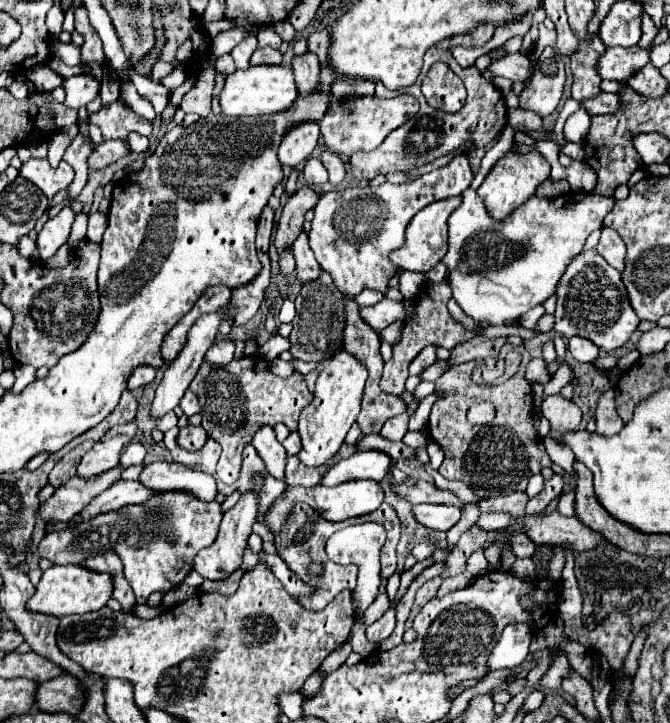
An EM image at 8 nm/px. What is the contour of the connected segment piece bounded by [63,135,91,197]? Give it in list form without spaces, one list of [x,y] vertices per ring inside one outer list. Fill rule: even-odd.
[[[77,135],[73,139],[73,143],[69,145],[69,149],[63,155],[63,159],[75,169],[75,179],[69,185],[69,197],[77,197],[87,181],[87,157],[89,155],[91,155],[91,145],[81,135]]]

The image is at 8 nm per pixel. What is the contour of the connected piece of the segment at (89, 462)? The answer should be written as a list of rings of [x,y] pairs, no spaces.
[[[133,419],[131,423],[121,423],[121,425],[113,425],[95,445],[93,449],[81,459],[77,475],[79,477],[93,477],[99,475],[103,471],[113,469],[115,465],[119,465],[119,457],[121,451],[127,443],[133,441],[137,433],[137,421]]]

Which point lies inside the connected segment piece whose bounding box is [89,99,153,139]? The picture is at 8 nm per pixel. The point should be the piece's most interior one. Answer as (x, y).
(116, 121)

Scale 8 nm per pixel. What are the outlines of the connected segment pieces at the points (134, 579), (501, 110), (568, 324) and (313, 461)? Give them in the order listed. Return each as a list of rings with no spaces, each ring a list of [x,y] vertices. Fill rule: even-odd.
[[[185,491],[157,493],[149,503],[101,513],[73,529],[49,531],[37,551],[55,565],[81,565],[85,559],[105,553],[105,549],[117,551],[125,565],[125,579],[129,581],[137,603],[143,605],[153,591],[169,591],[187,577],[193,569],[193,557],[203,547],[215,543],[221,519],[223,505],[217,501],[201,503],[199,499],[193,499],[193,495],[185,495]]]
[[[431,47],[425,53],[423,69],[421,69],[415,85],[401,89],[401,93],[413,95],[419,101],[421,109],[407,125],[393,131],[393,135],[389,135],[389,139],[385,139],[385,143],[381,143],[381,147],[377,147],[377,151],[371,151],[369,155],[357,153],[357,155],[351,157],[351,169],[353,169],[353,177],[357,181],[371,181],[379,173],[387,175],[389,171],[411,171],[419,165],[425,165],[429,161],[435,161],[443,155],[449,155],[449,153],[461,149],[465,143],[471,143],[471,149],[467,153],[471,153],[473,147],[487,147],[503,131],[505,121],[507,121],[505,119],[507,111],[505,111],[505,105],[503,105],[501,93],[481,77],[479,69],[475,65],[463,69],[449,51],[441,51],[439,47]],[[437,61],[447,63],[463,79],[463,83],[467,87],[467,103],[463,105],[463,109],[459,113],[437,113],[437,109],[433,109],[431,105],[425,103],[425,97],[421,93],[422,81],[427,75],[429,67]]]
[[[595,249],[583,251],[571,259],[563,277],[557,285],[557,311],[555,311],[555,331],[563,337],[581,335],[591,339],[599,349],[613,351],[629,341],[631,333],[637,329],[639,319],[629,303],[627,289],[617,273]]]
[[[341,349],[335,353],[323,367],[323,371],[317,377],[313,401],[301,411],[299,417],[299,433],[303,441],[303,449],[299,453],[299,459],[309,465],[323,465],[327,463],[345,441],[347,431],[355,423],[359,415],[359,405],[363,399],[363,387],[367,381],[367,367],[355,357],[349,355],[349,351]]]

